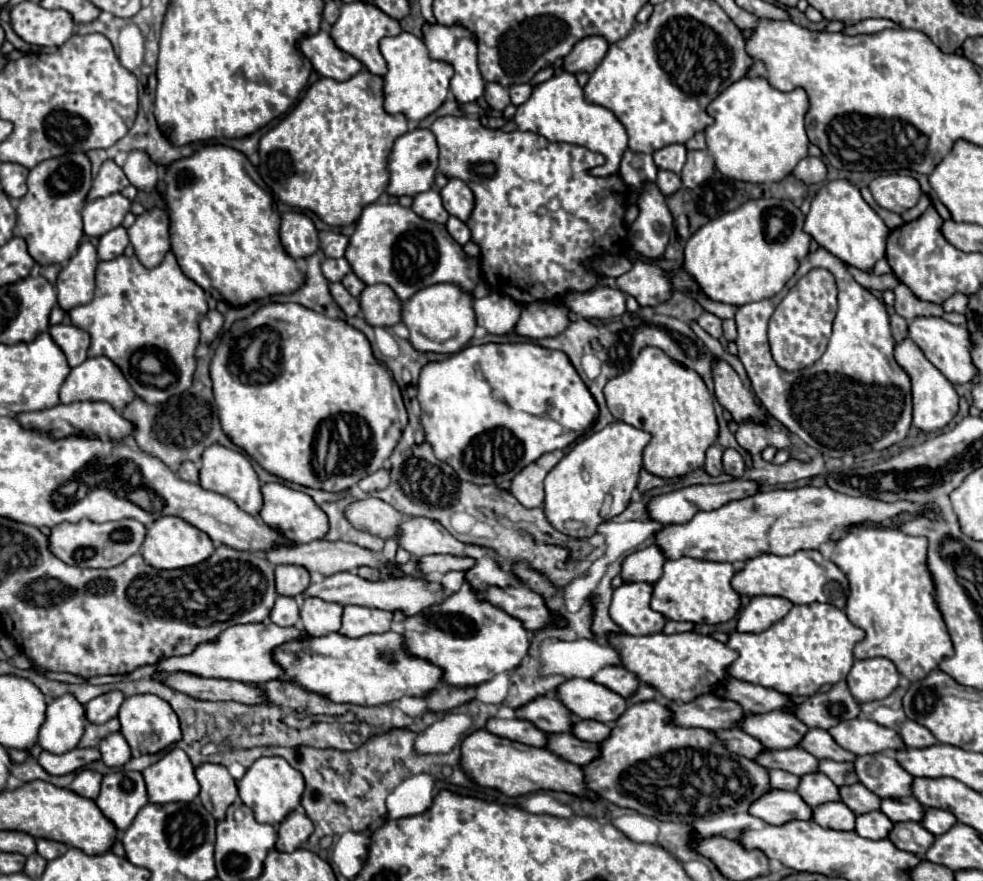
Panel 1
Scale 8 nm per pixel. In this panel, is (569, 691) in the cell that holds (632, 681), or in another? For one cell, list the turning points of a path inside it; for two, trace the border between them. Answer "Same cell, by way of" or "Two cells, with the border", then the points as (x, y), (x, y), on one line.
Two cells, with the border (592, 679), (594, 682), (599, 682), (606, 686), (606, 688), (610, 688), (612, 692), (628, 699)

